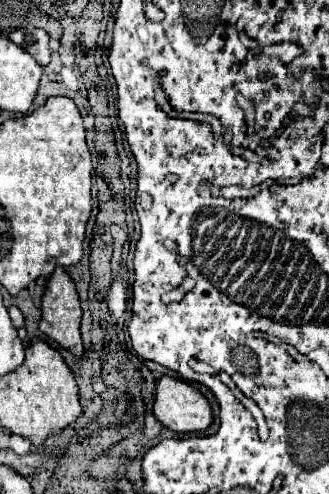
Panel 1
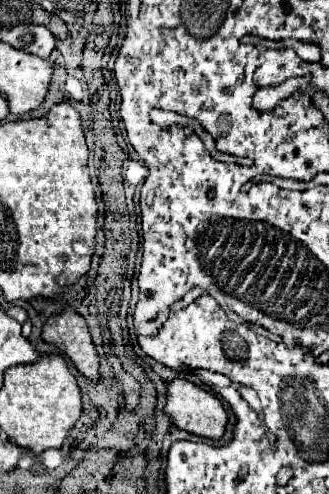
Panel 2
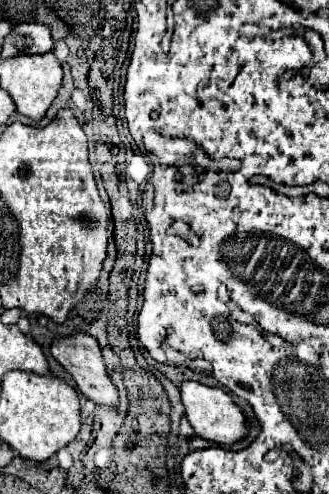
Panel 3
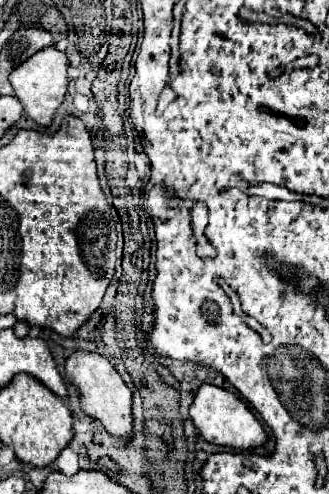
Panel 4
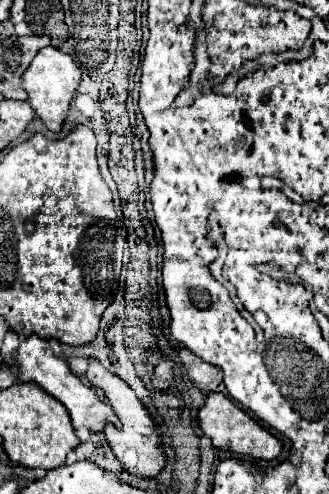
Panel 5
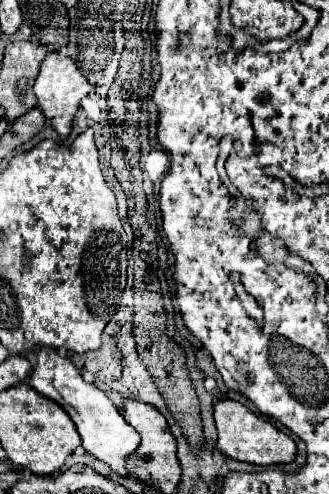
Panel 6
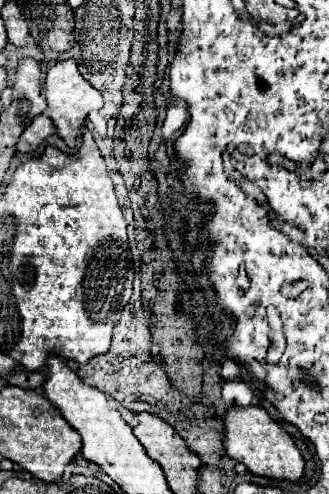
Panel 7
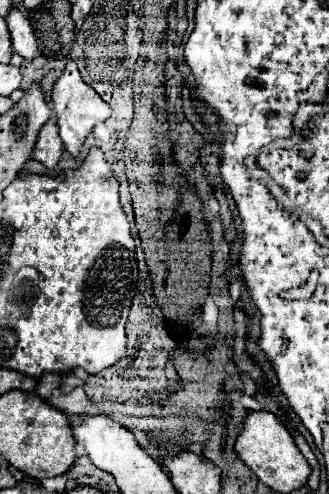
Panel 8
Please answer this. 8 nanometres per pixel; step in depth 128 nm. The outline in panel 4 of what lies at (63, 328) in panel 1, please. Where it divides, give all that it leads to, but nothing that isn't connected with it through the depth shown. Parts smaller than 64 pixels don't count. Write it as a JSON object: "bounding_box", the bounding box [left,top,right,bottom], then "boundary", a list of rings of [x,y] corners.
{"bounding_box":[66,352,134,444],"boundary":[[[74,352],[66,360],[66,378],[72,384],[78,386],[84,412],[88,416],[100,420],[110,436],[120,438],[124,444],[128,444],[128,440],[132,436],[132,422],[134,422],[132,390],[124,384],[122,376],[112,368],[112,364],[104,356],[100,356],[100,354]]]}

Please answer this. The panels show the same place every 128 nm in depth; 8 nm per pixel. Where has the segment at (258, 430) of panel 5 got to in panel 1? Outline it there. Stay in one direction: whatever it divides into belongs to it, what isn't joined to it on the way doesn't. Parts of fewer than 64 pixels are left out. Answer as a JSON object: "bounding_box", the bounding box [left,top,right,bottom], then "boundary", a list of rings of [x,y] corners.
{"bounding_box":[154,376,214,432],"boundary":[[[174,376],[158,380],[154,416],[174,432],[204,432],[214,422],[210,402],[204,394]]]}

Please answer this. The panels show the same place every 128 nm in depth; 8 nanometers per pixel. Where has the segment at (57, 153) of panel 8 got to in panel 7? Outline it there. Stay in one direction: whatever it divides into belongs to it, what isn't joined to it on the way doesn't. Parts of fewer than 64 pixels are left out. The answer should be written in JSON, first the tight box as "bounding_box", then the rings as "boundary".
{"bounding_box":[18,114,56,152],"boundary":[[[40,114],[32,120],[32,124],[24,130],[24,134],[20,136],[18,140],[18,152],[34,152],[38,150],[38,146],[48,138],[52,136],[56,130],[54,130],[54,124],[48,116]]]}

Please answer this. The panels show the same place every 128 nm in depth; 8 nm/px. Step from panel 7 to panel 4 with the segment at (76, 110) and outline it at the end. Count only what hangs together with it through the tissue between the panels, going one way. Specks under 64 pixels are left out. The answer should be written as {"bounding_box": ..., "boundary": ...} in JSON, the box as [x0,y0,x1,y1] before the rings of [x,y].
{"bounding_box":[10,46,68,126],"boundary":[[[48,46],[30,56],[26,62],[20,64],[20,68],[14,68],[14,72],[10,74],[10,84],[14,86],[16,98],[22,102],[26,114],[34,118],[40,126],[50,126],[54,122],[54,114],[60,108],[68,90],[66,70],[68,70],[66,54],[56,50],[54,46]]]}

